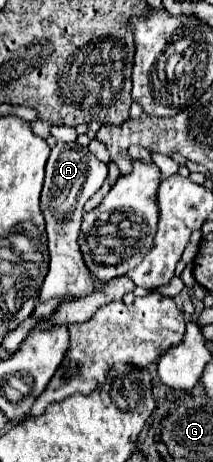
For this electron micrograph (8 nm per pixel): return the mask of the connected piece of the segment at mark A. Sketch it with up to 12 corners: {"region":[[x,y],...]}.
{"region":[[87,147],[51,149],[41,193],[49,273],[39,301],[93,293],[83,205],[107,179]]}

